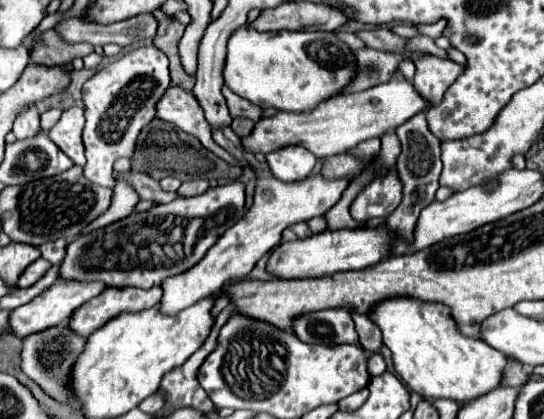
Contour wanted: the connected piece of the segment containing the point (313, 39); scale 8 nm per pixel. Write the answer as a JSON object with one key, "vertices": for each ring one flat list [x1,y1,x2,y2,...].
{"vertices":[[250,27,236,29,228,39,226,63,222,69,224,85,236,95,248,99,260,107,276,107,280,111,310,111,320,101,338,95,354,77,356,63,354,55,346,43,342,43,336,33,326,31,266,31,260,33]]}

